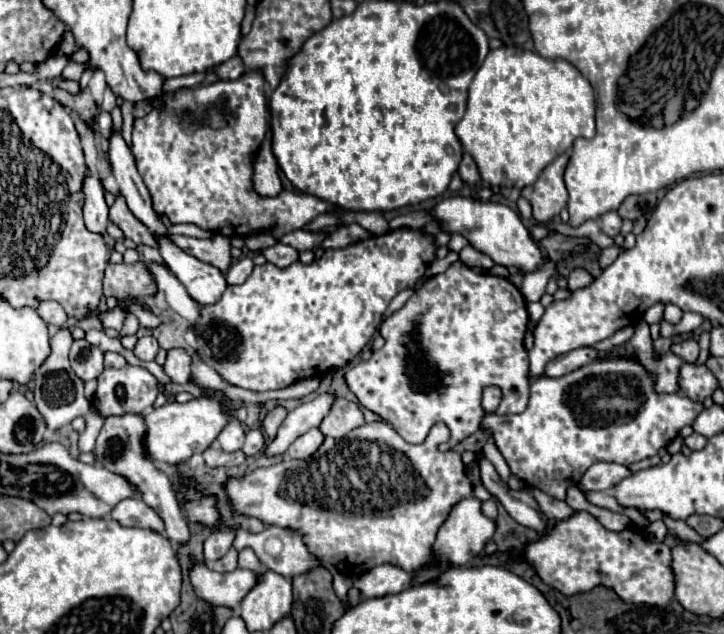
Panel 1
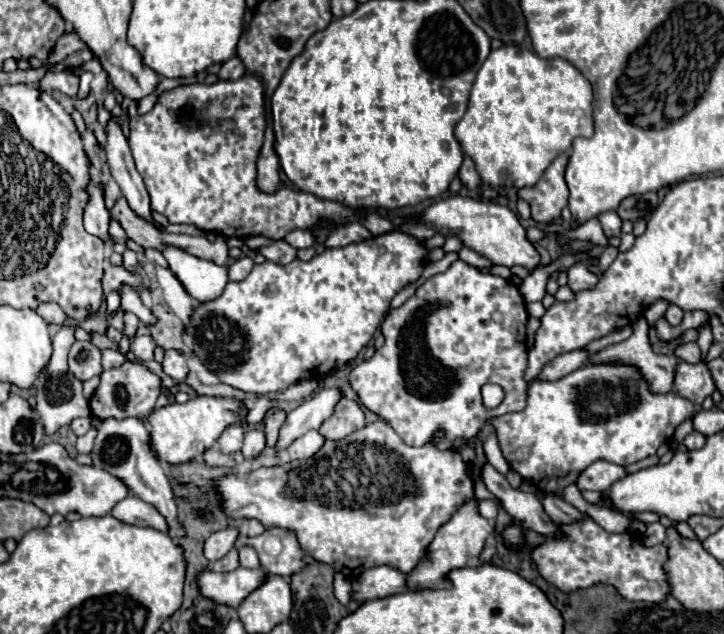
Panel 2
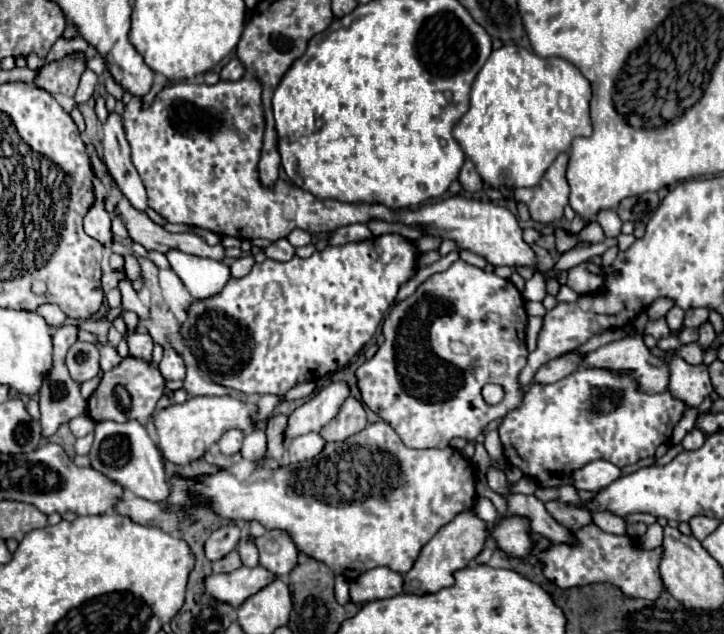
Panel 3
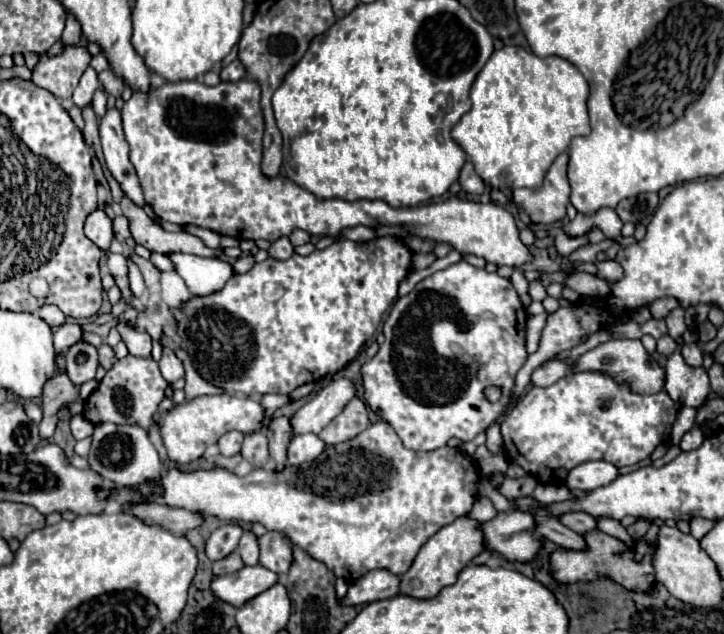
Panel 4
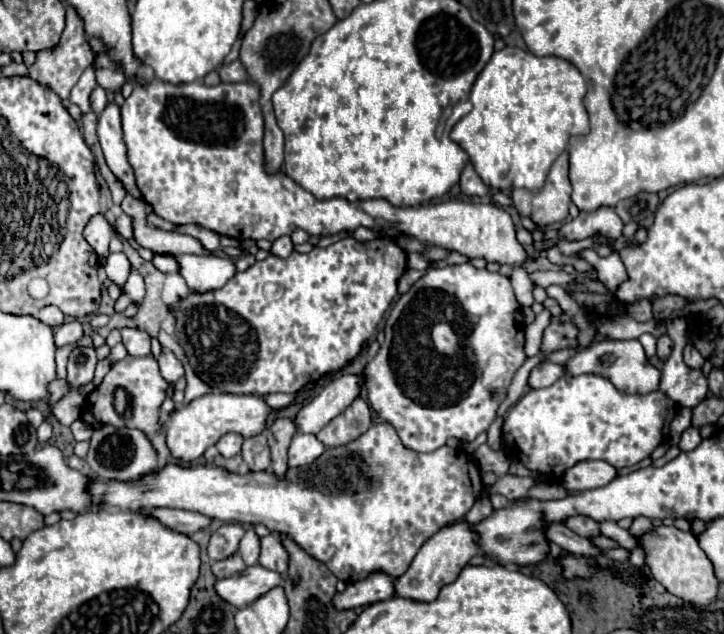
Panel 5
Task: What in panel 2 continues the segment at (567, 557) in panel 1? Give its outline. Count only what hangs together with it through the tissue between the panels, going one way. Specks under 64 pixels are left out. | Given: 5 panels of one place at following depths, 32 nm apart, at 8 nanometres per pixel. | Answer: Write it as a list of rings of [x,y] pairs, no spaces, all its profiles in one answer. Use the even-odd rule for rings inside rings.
[[[592,518],[562,526],[562,540],[546,540],[546,544],[532,550],[540,574],[562,592],[590,588],[594,584],[614,586],[626,600],[662,602],[670,592],[662,564],[666,562],[666,546],[642,546],[640,538],[624,534],[610,534],[602,530]]]

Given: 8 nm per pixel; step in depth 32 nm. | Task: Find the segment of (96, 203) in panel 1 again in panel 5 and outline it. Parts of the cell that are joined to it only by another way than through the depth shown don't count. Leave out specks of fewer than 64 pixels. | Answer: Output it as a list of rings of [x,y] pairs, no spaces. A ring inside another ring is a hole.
[[[96,214],[90,218],[88,226],[84,228],[84,238],[88,240],[88,246],[96,252],[96,268],[106,262],[108,256],[108,244],[110,244],[110,224],[102,214]]]

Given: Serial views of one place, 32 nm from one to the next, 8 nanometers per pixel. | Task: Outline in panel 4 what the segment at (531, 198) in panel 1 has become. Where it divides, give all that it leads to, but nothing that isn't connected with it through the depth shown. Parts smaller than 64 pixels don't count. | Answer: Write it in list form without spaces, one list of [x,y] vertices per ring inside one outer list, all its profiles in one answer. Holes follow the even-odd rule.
[[[562,152],[550,166],[542,188],[514,190],[512,194],[514,204],[522,208],[534,224],[552,224],[566,218],[566,206],[570,202],[570,184],[566,168],[568,168],[568,152]]]

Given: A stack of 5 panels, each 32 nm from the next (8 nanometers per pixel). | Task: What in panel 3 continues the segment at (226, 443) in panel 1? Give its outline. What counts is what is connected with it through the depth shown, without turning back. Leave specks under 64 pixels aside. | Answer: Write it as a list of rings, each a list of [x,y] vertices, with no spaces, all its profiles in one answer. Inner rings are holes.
[[[228,430],[228,432],[224,432],[222,438],[218,440],[218,448],[220,448],[222,454],[232,456],[232,454],[240,452],[242,440],[244,440],[244,432],[242,432],[242,430]]]

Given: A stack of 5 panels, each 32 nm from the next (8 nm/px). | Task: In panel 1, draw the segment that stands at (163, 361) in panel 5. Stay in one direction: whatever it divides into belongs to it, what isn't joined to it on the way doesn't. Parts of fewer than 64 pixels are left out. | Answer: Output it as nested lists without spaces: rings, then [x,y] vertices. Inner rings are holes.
[[[180,348],[168,350],[168,356],[162,368],[176,384],[186,384],[190,380],[190,356]]]

